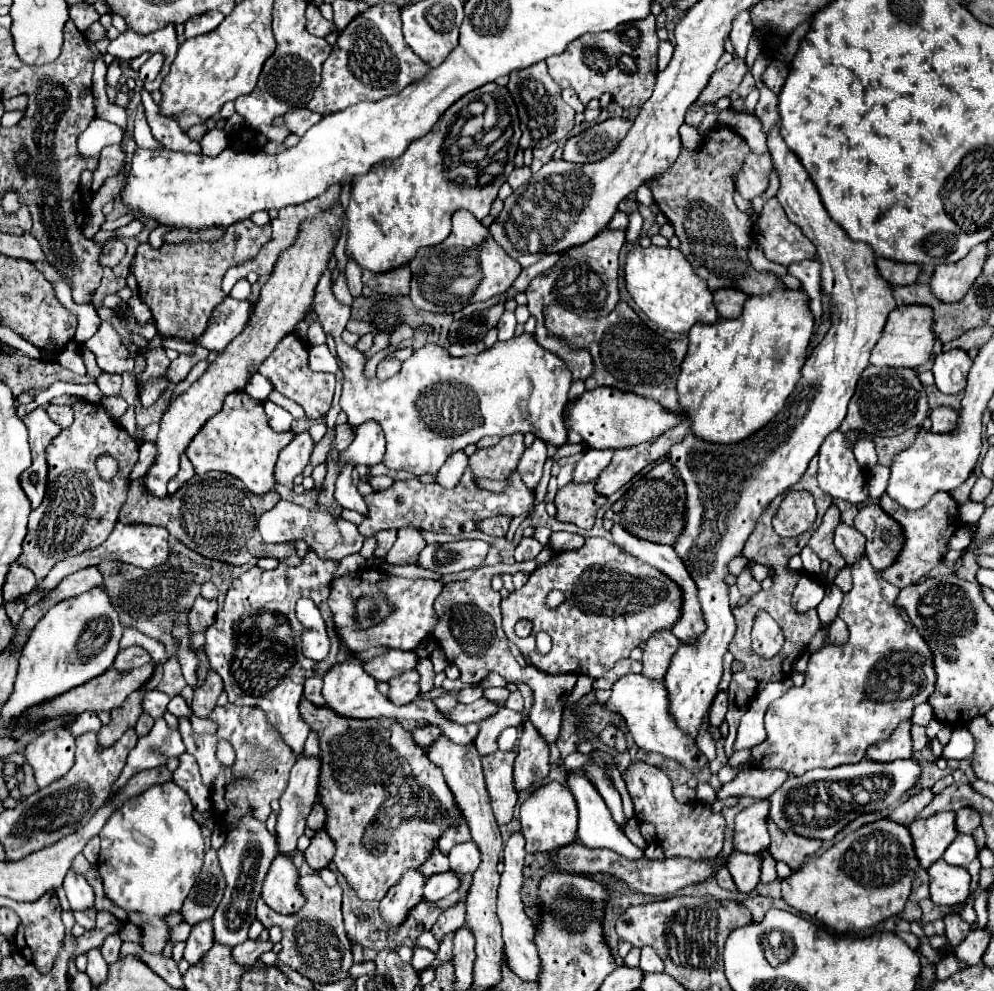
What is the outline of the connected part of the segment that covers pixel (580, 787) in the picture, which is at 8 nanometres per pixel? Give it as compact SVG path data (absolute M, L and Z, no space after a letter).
M566 771L566 785L572 791L576 805L578 805L578 839L586 847L606 847L606 849L620 853L626 859L640 859L644 855L644 851L638 849L636 845L632 845L632 841L624 835L624 831L614 823L600 793L592 787L592 783L584 775L574 775L574 771Z

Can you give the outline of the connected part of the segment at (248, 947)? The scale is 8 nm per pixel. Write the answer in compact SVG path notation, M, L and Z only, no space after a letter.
M246 941L238 947L234 947L234 959L242 965L252 965L264 951L270 951L272 943L270 941Z

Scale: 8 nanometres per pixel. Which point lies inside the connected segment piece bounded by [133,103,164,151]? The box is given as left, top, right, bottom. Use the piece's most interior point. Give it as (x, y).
(142, 133)

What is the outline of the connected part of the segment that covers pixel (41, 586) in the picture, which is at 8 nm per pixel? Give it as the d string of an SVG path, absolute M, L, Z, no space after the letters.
M116 523L114 531L108 535L108 539L92 549L92 551L86 551L78 557L70 557L62 563L56 563L52 569L50 569L50 575L46 575L44 581L40 581L36 585L36 591L38 593L48 593L52 591L66 575L72 575L80 569L86 569L86 567L96 567L100 565L102 561L122 561L122 563L130 563L130 565L136 565L136 567L142 567L142 569L150 569L150 567L160 567L162 563L166 563L166 559L170 557L170 543L168 543L168 531L162 529L162 527L154 527L154 525L124 525L124 523Z

